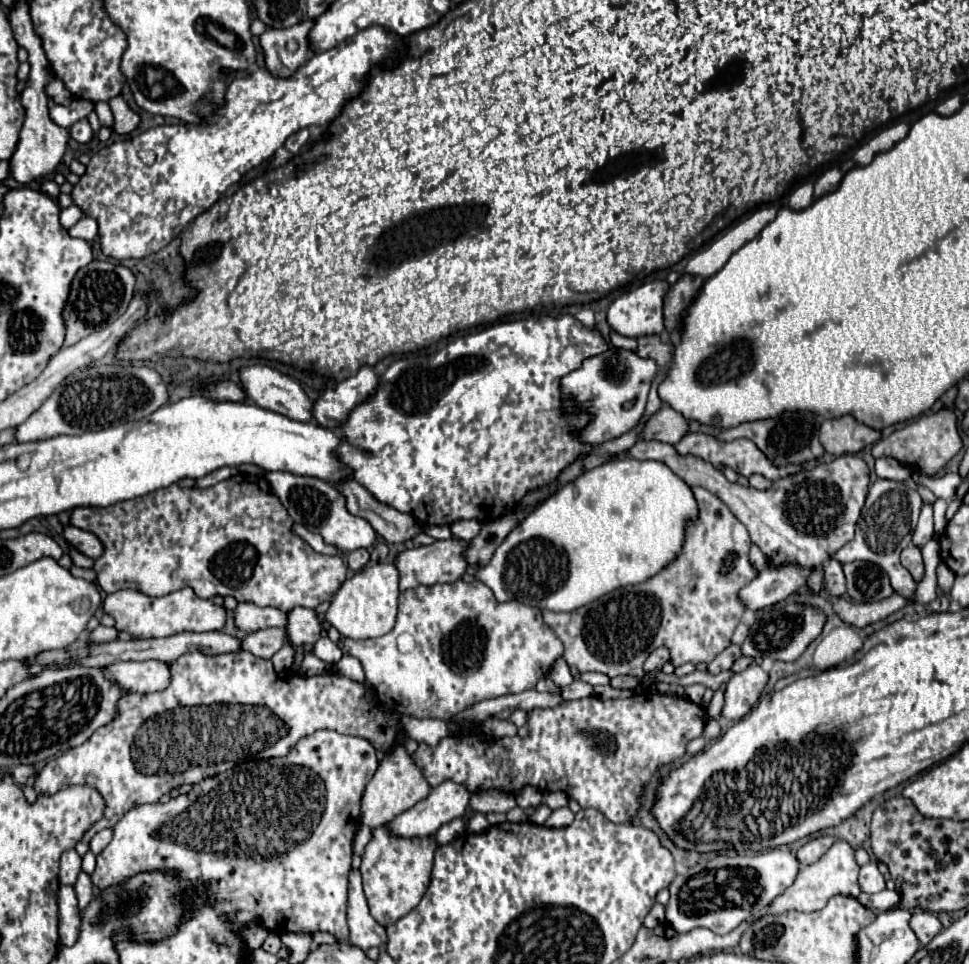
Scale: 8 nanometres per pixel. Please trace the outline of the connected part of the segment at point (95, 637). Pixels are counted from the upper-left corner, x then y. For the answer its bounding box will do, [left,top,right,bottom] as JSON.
[88,625,118,643]

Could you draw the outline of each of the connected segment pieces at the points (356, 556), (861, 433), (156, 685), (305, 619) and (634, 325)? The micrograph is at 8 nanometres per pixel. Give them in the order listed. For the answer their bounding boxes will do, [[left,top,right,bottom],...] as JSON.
[[348,549,370,571],[820,415,882,457],[106,661,170,693],[288,607,322,645],[608,279,668,337]]

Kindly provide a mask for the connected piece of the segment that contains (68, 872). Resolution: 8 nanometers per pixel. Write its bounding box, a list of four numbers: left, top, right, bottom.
[58,849,80,885]

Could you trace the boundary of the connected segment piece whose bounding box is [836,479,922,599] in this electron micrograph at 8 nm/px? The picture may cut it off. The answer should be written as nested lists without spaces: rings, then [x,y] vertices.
[[[876,479],[870,485],[870,491],[866,495],[866,505],[864,505],[862,515],[856,525],[856,537],[836,553],[836,559],[842,563],[870,561],[870,563],[880,565],[888,573],[894,591],[910,599],[916,589],[916,581],[900,565],[900,551],[904,547],[908,547],[912,541],[912,531],[918,521],[920,507],[922,507],[922,499],[920,499],[920,493],[916,491],[916,485],[912,481]]]

